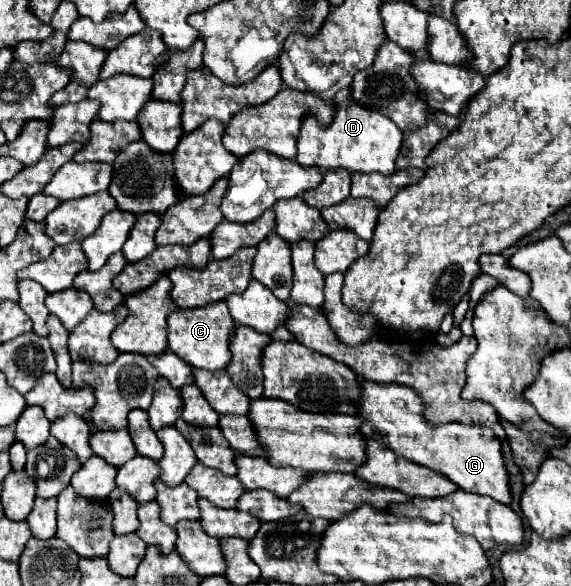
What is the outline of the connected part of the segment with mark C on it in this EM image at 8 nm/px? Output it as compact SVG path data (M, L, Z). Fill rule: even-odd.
M225 301L221 303L209 303L207 307L195 307L195 309L177 309L167 317L167 347L179 355L185 363L207 369L207 371L219 371L225 369L225 365L231 359L229 353L229 335L233 331L235 323L227 311Z

